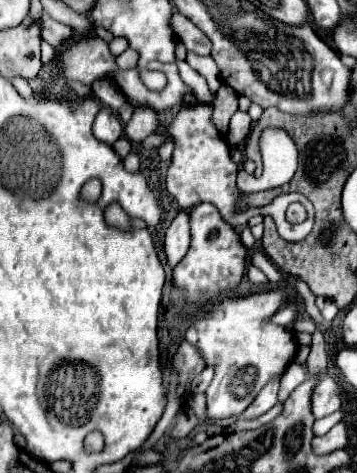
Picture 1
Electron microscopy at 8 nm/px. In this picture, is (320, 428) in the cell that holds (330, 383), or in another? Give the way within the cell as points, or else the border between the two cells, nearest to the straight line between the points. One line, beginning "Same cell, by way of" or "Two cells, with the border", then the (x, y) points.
Two cells, with the border (316, 420), (322, 419), (323, 417), (328, 417), (329, 415), (335, 413), (335, 411), (340, 410)

